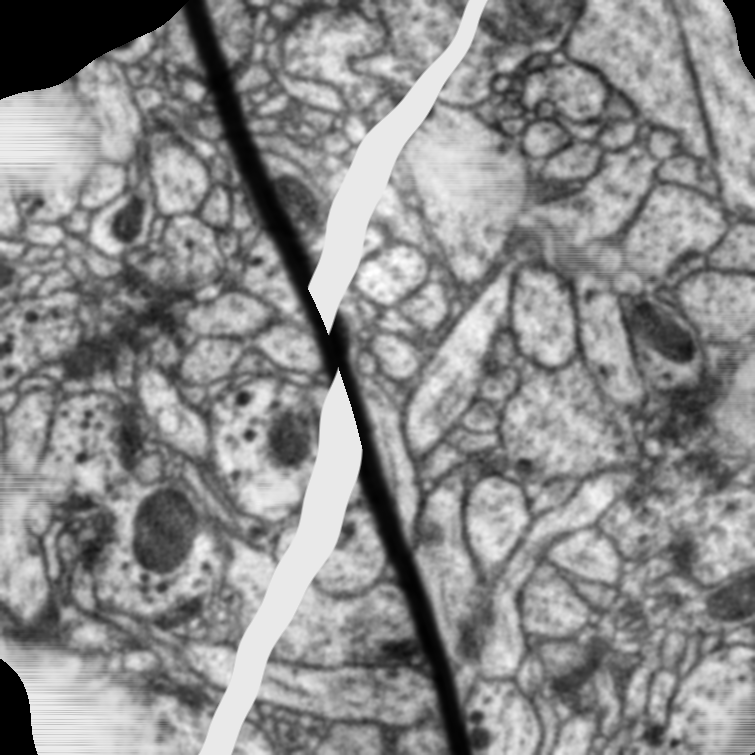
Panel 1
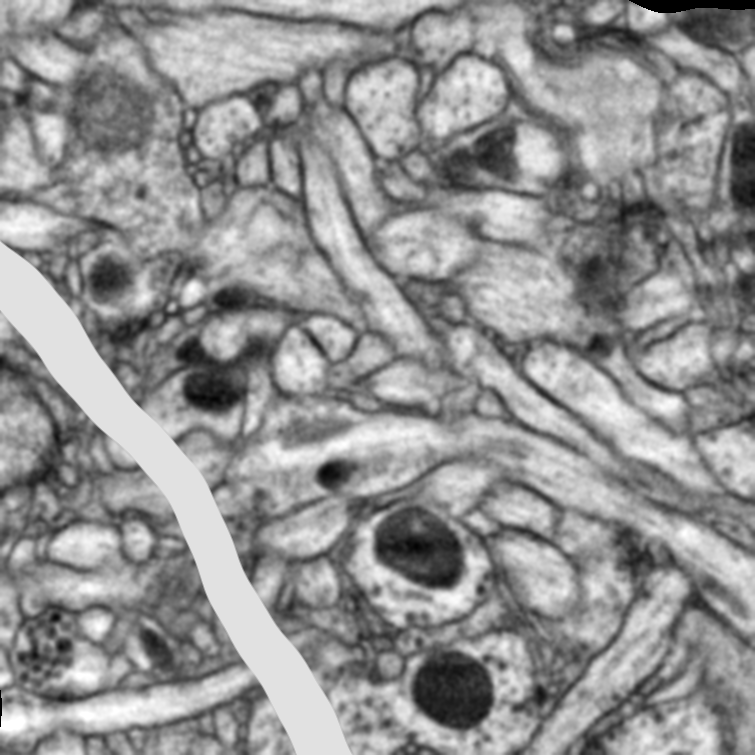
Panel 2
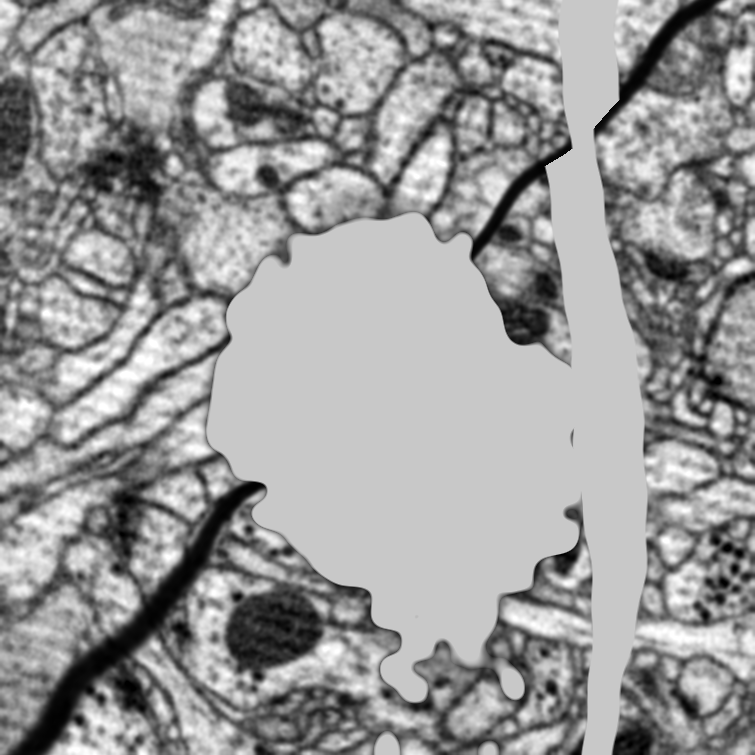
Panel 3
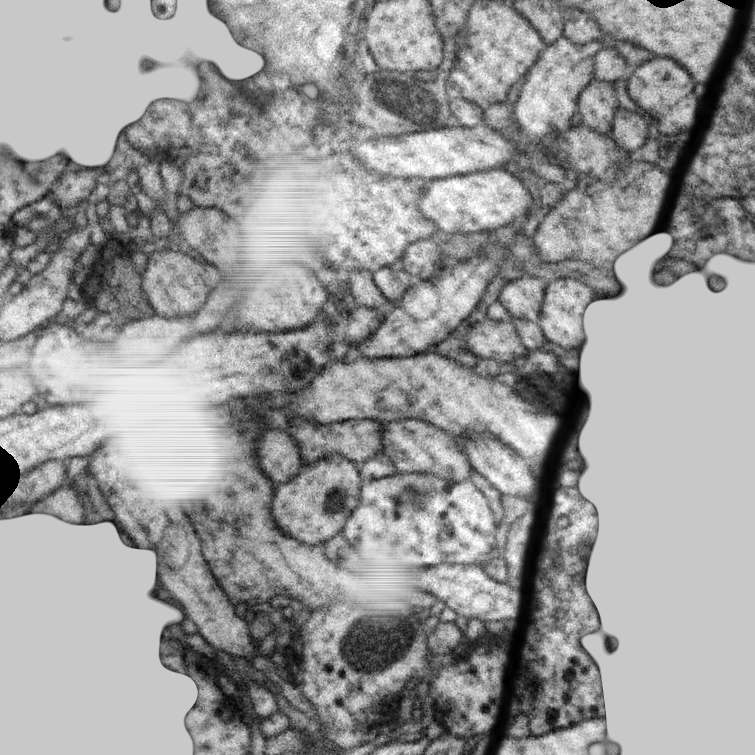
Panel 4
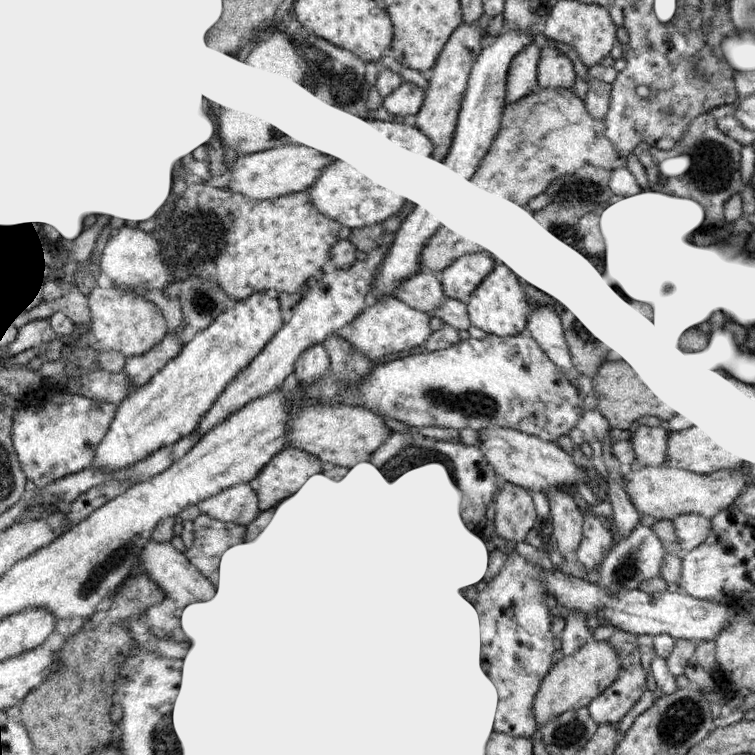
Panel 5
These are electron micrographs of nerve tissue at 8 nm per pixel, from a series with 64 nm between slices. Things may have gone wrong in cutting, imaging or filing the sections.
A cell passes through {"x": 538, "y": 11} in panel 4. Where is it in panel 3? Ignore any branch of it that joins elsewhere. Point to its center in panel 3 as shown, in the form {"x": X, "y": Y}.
{"x": 415, "y": 30}

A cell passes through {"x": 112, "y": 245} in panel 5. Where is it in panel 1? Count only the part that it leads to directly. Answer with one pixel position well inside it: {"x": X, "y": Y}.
{"x": 588, "y": 554}

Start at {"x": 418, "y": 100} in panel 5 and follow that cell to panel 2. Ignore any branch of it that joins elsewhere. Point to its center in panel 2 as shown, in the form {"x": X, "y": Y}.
{"x": 397, "y": 187}

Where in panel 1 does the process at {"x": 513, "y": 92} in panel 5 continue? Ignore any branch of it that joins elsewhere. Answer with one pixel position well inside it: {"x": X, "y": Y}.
{"x": 571, "y": 162}

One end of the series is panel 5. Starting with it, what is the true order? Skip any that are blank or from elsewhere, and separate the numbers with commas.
5, 2, 3, 1, 4

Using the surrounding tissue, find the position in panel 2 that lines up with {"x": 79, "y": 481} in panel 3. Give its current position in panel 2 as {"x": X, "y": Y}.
{"x": 672, "y": 513}

